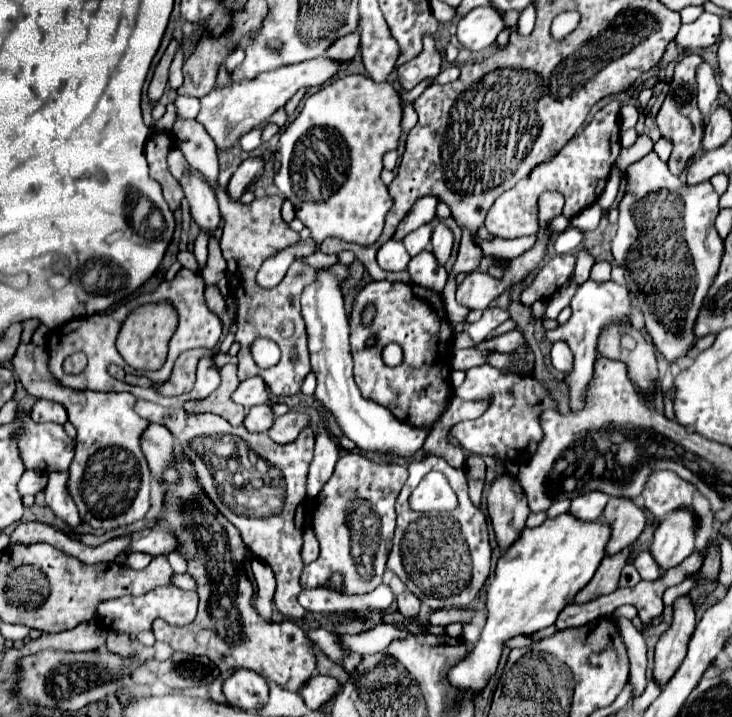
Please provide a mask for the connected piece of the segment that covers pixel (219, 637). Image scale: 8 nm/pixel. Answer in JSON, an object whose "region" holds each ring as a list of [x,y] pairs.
{"region":[[[175,454],[173,468],[179,478],[175,488],[165,492],[161,512],[155,520],[175,534],[175,552],[187,558],[187,572],[197,582],[199,614],[189,624],[189,632],[187,626],[181,628],[167,622],[155,622],[155,638],[167,642],[173,650],[207,656],[221,670],[247,668],[283,690],[301,692],[301,688],[315,676],[313,672],[317,668],[313,642],[293,620],[268,622],[257,614],[251,606],[253,586],[243,568],[247,546],[243,544],[239,530],[225,520],[225,516],[199,486],[199,480],[193,476],[193,462],[185,454]]]}

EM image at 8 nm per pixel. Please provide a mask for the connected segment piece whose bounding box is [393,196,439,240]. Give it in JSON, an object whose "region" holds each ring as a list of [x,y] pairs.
{"region":[[[423,196],[415,202],[415,206],[411,208],[409,216],[401,220],[397,232],[393,238],[405,238],[411,230],[427,224],[427,222],[435,222],[437,220],[437,204],[439,204],[439,198],[437,196]]]}

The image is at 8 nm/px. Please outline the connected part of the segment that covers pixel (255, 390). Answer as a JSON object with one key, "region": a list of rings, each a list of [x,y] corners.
{"region":[[[247,378],[239,384],[239,388],[233,394],[233,400],[245,408],[257,406],[257,404],[269,404],[277,416],[281,416],[289,411],[289,407],[283,403],[273,401],[267,394],[267,384],[263,378]]]}

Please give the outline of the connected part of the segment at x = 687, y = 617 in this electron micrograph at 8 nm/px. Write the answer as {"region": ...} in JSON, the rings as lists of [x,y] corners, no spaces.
{"region":[[[681,596],[673,604],[673,624],[671,628],[659,638],[655,648],[655,668],[653,678],[657,684],[667,684],[667,680],[675,674],[679,664],[687,654],[687,642],[695,630],[695,610],[689,596]]]}

